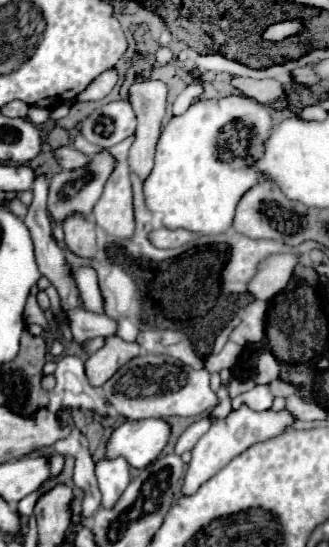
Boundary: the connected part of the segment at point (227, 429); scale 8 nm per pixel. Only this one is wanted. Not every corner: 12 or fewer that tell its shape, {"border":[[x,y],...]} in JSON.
{"border":[[232,410],[192,448],[182,496],[248,446],[282,434],[286,410]]}

